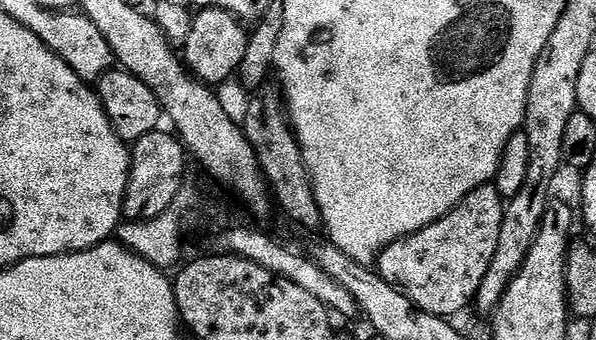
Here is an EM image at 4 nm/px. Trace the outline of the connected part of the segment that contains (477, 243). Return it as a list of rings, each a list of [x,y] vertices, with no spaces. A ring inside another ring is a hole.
[[[493,182],[479,186],[474,192],[467,194],[467,198],[463,198],[458,208],[452,208],[431,226],[387,246],[375,261],[376,271],[391,286],[405,292],[413,304],[427,310],[427,314],[457,318],[468,304],[470,307],[476,301],[483,274],[487,274],[487,266],[491,266],[491,258],[495,258],[495,246],[499,246],[499,230],[505,217],[505,205],[506,201]]]

